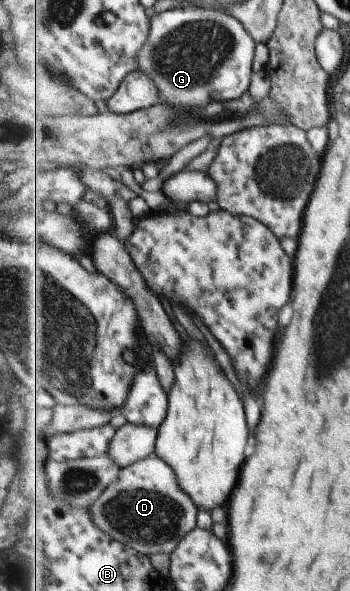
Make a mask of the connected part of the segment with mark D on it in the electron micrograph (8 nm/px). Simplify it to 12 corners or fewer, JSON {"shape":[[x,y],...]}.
{"shape":[[156,453],[123,468],[90,509],[147,556],[198,527],[196,502]]}

